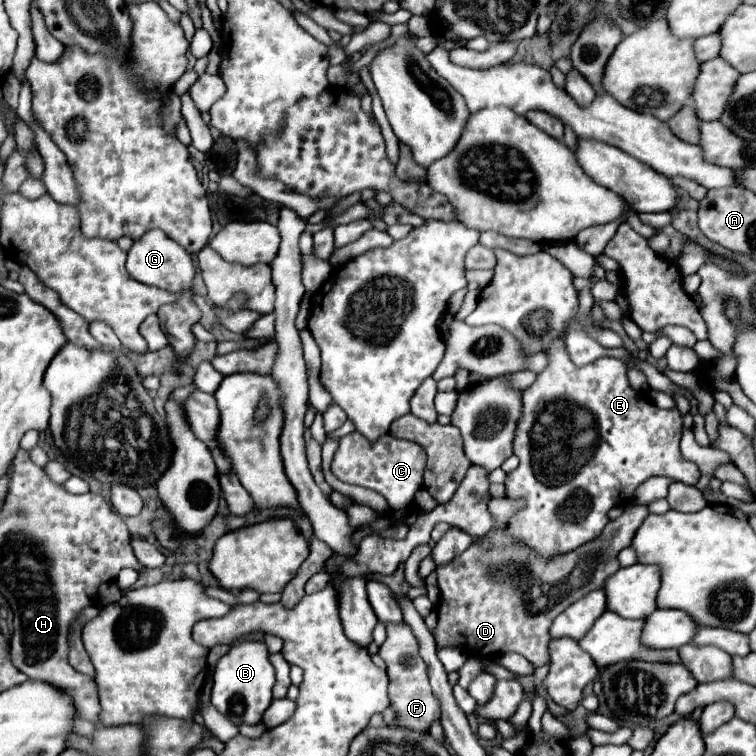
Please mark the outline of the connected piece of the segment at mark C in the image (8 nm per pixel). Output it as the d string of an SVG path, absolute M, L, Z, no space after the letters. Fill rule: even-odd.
M352 432L340 440L340 448L334 454L330 472L342 482L380 492L386 498L390 510L408 510L414 504L414 494L422 488L424 464L426 452L414 442L398 440L390 434L370 442L362 434Z

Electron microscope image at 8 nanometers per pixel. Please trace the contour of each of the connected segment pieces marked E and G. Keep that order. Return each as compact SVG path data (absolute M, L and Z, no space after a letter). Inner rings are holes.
M554 340L552 346L548 348L548 366L544 372L538 374L536 382L524 390L524 410L522 410L522 418L518 422L518 430L516 430L516 440L514 440L514 454L520 458L520 466L510 472L506 476L506 494L510 498L524 498L526 500L526 508L522 508L520 512L516 512L508 526L506 526L506 532L514 538L520 538L524 540L534 552L538 552L540 556L544 558L550 558L554 554L564 554L564 552L570 552L570 550L576 550L578 546L594 540L596 536L600 536L602 528L608 524L608 510L614 508L618 504L618 498L620 498L620 492L630 492L630 496L634 494L634 490L648 478L652 476L668 476L668 478L676 478L684 484L696 484L698 478L700 478L700 472L698 472L698 466L690 460L686 460L682 454L680 454L680 436L682 436L682 416L678 412L678 408L672 408L672 410L662 410L658 408L654 402L642 398L640 392L636 392L630 384L628 384L628 376L626 376L626 364L622 360L616 360L616 358L600 358L596 360L594 364L588 364L588 366L574 366L572 360L568 358L568 352L564 350L564 344L560 340Z
M160 230L146 232L140 240L134 240L132 248L128 250L126 270L134 280L148 284L148 286L168 290L172 294L178 294L182 290L190 290L192 278L196 272L192 256L188 252L184 252L184 248L180 248L180 244L172 244L172 240L168 240L168 236L164 236L164 232L160 232Z

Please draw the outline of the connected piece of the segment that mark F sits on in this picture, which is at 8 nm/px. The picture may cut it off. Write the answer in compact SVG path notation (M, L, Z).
M386 624L386 632L388 638L380 646L378 654L386 662L386 672L390 678L390 708L396 714L390 728L404 728L426 734L430 726L440 720L440 702L428 684L428 668L418 654L418 644L408 624Z

